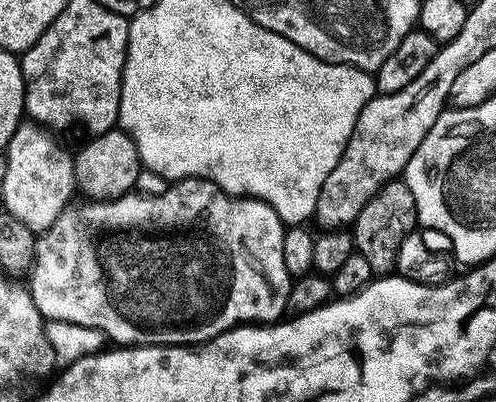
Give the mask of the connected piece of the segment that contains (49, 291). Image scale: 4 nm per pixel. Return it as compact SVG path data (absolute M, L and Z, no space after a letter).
M181 178L173 181L162 192L162 196L150 196L133 192L120 198L105 198L103 200L79 200L69 204L37 237L36 250L32 257L30 271L30 289L32 299L38 312L46 320L66 320L70 324L86 324L86 328L98 328L109 343L120 346L194 346L209 342L227 330L245 324L271 324L281 321L288 309L288 297L294 281L288 273L282 257L282 236L286 229L280 221L278 212L257 198L246 198L227 194L218 184L201 178Z

